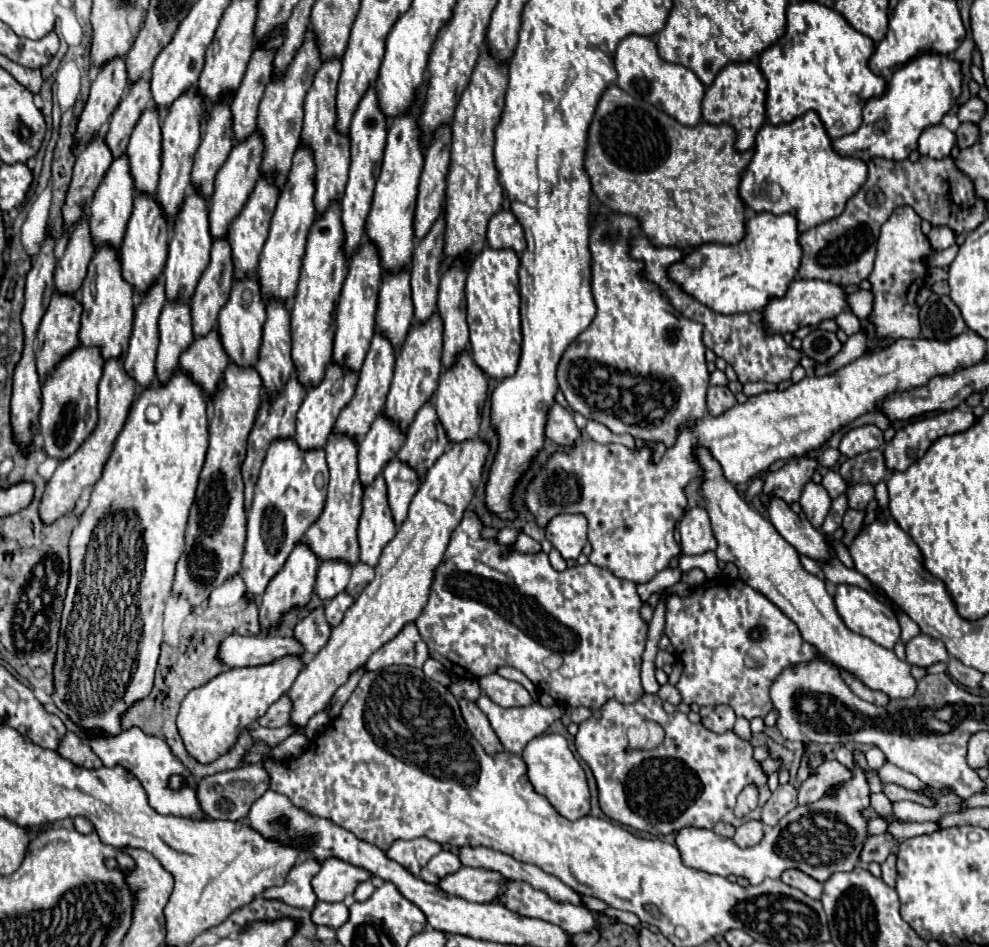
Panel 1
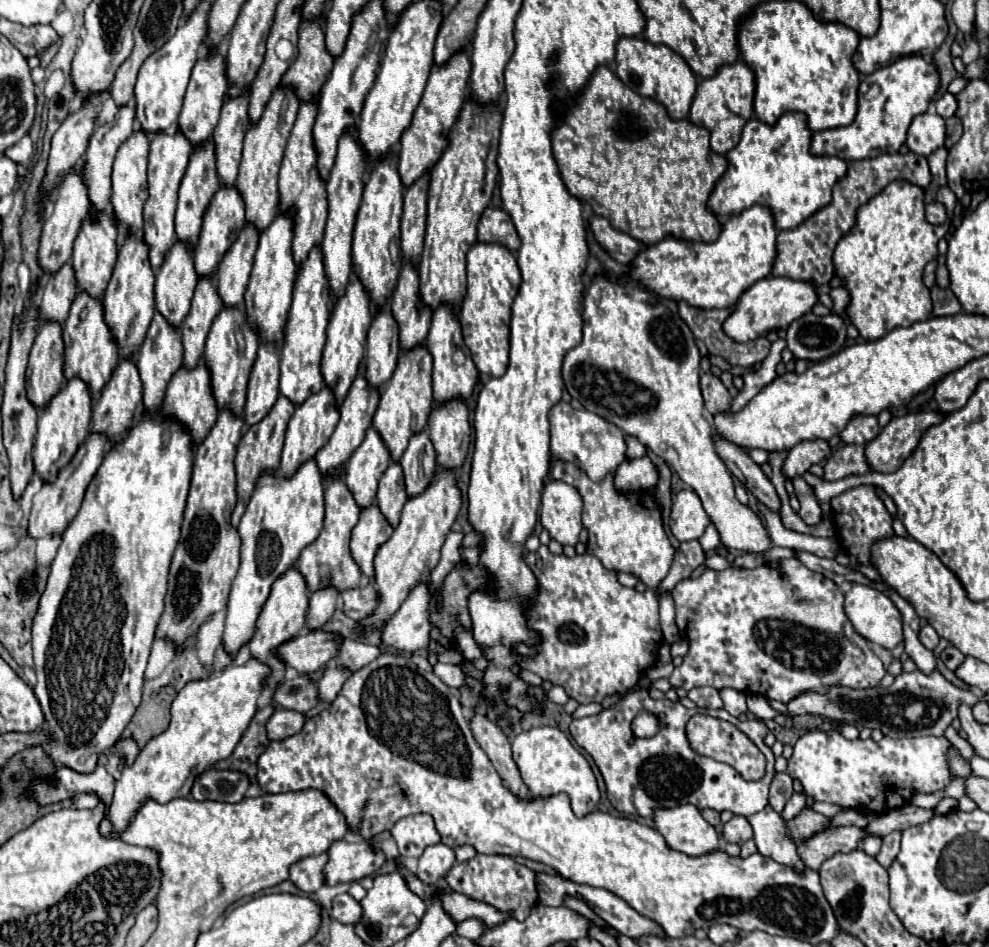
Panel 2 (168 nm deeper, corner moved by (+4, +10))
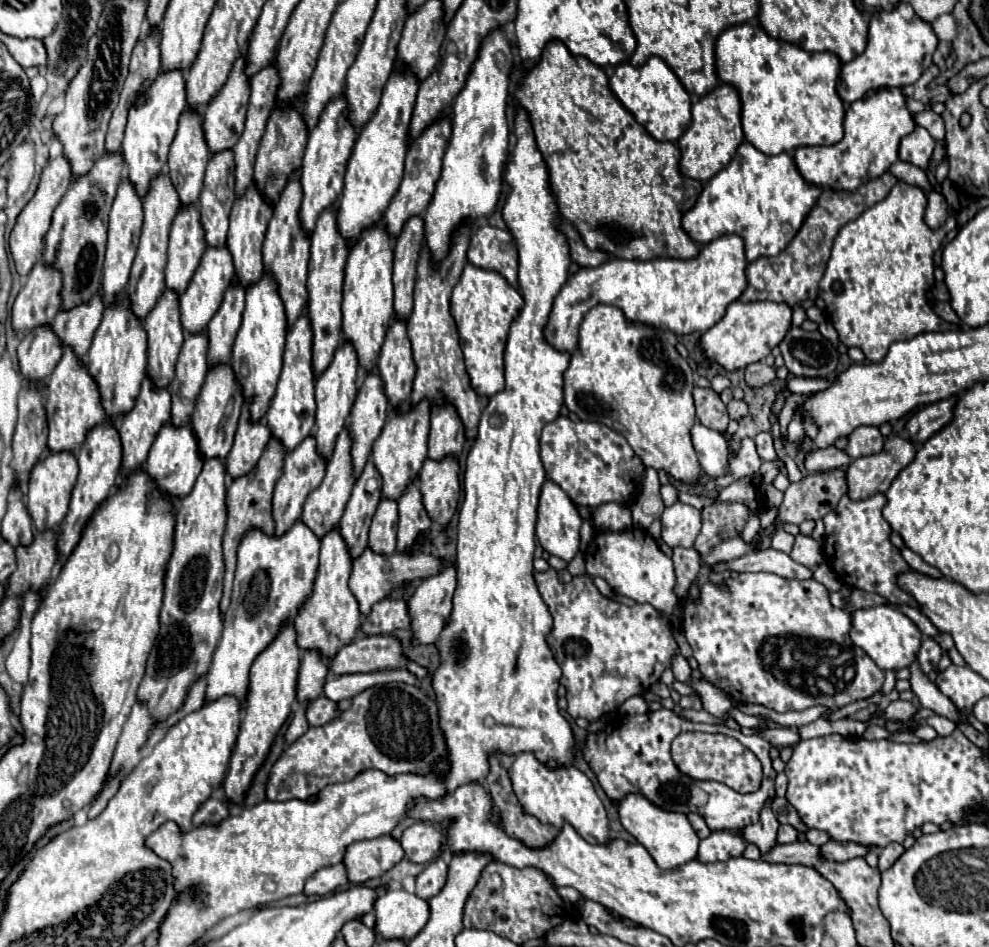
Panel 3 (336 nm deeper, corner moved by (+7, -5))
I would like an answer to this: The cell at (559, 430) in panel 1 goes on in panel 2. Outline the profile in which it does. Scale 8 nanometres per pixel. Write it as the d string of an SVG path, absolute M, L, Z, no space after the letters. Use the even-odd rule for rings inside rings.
M558 402L550 414L550 452L558 460L568 460L580 464L584 472L592 480L602 480L610 470L616 470L624 460L626 442L624 432L614 424L608 424L604 418L588 412L588 410L574 410L566 402Z

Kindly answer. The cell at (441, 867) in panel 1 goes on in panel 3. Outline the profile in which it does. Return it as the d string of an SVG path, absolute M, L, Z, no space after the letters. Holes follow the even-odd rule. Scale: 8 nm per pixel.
M437 857L423 873L417 875L415 895L423 899L431 899L443 889L445 881L447 881L447 863L441 857Z

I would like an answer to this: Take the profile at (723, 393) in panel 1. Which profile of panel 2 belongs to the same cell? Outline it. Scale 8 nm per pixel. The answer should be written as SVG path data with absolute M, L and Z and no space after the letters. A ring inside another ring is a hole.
M706 372L700 376L700 388L702 388L702 396L704 396L704 406L710 414L716 412L726 412L732 404L732 396L726 390L726 386L720 382L718 376Z

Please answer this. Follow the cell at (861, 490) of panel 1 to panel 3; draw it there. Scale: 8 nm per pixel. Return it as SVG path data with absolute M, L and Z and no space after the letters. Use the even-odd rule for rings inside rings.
M877 493L863 501L851 501L845 495L841 503L823 519L827 537L823 543L825 561L829 563L829 567L833 567L843 585L851 589L879 593L883 599L887 599L889 605L909 605L917 609L919 605L913 595L897 585L897 575L909 571L911 567L901 557L899 549L893 547L889 541L891 527L881 515L885 503L887 497L883 493Z

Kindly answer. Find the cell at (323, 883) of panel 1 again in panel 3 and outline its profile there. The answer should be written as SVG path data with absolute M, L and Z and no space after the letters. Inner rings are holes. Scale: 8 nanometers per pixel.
M381 835L369 841L357 841L347 847L345 867L351 883L365 883L373 877L381 877L395 863L403 859L403 847L397 839Z

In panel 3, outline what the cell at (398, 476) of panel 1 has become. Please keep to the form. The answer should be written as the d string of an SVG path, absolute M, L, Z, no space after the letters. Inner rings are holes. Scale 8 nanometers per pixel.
M381 499L369 529L369 549L379 555L393 555L397 541L397 503Z

